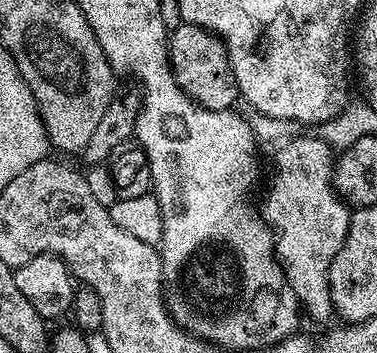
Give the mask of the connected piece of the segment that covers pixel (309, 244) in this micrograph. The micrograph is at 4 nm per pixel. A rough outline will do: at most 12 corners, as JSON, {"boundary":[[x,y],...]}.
{"boundary":[[323,138],[274,155],[260,214],[301,310],[334,311],[352,211]]}

